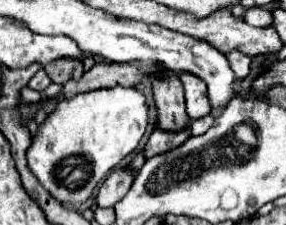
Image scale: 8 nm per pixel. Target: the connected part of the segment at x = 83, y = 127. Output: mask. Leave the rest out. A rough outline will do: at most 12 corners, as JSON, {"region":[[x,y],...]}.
{"region":[[135,88],[63,98],[27,166],[61,204],[83,204],[137,148]]}

